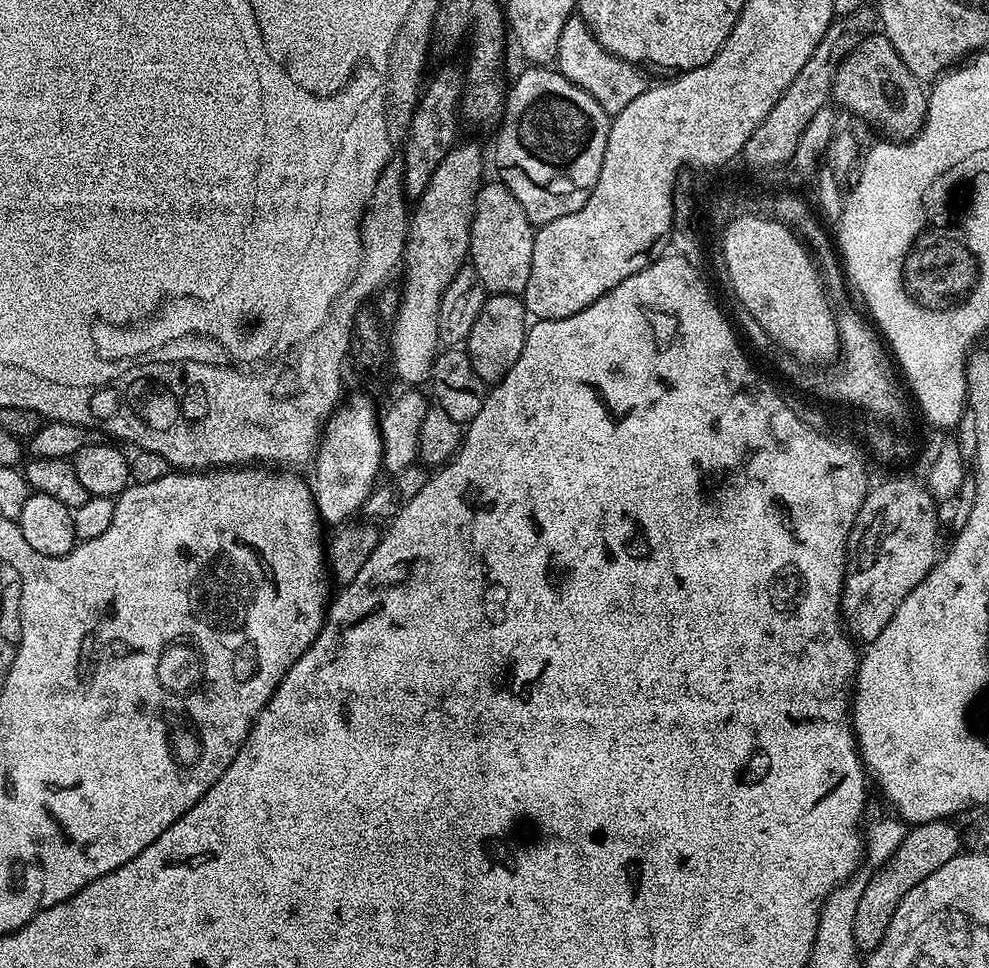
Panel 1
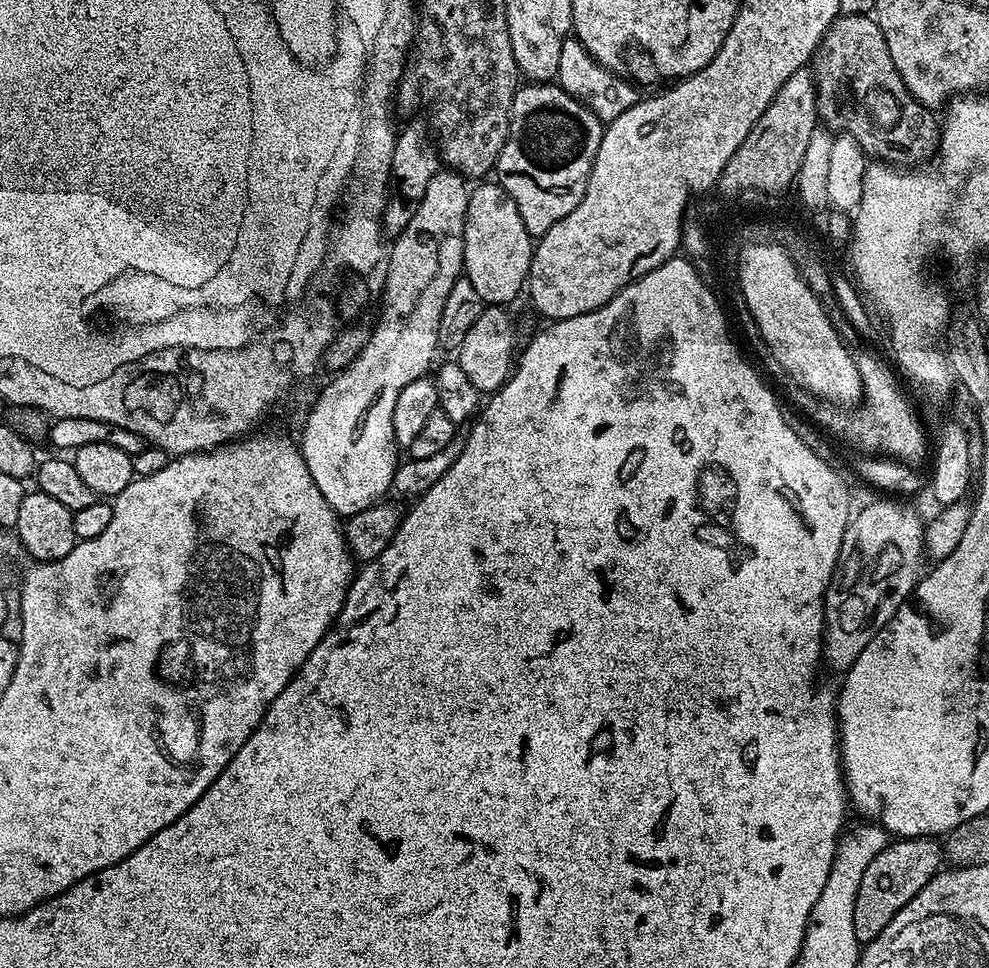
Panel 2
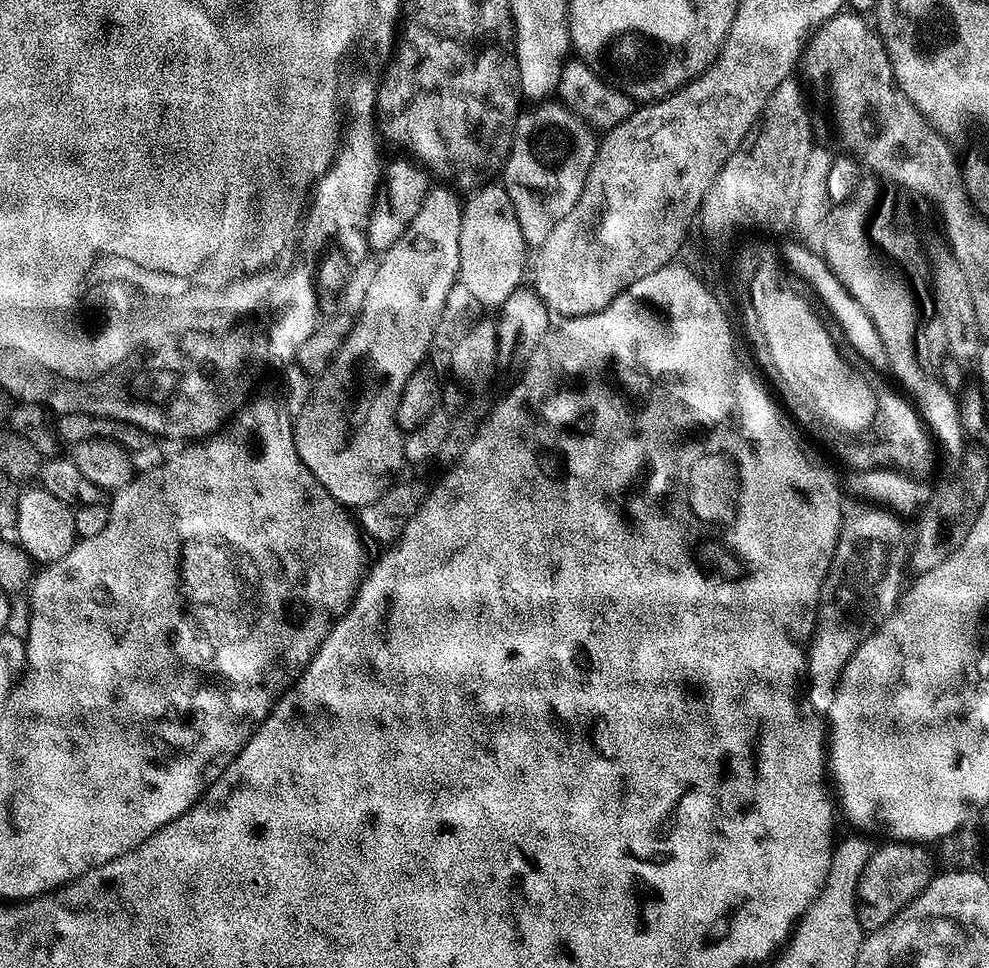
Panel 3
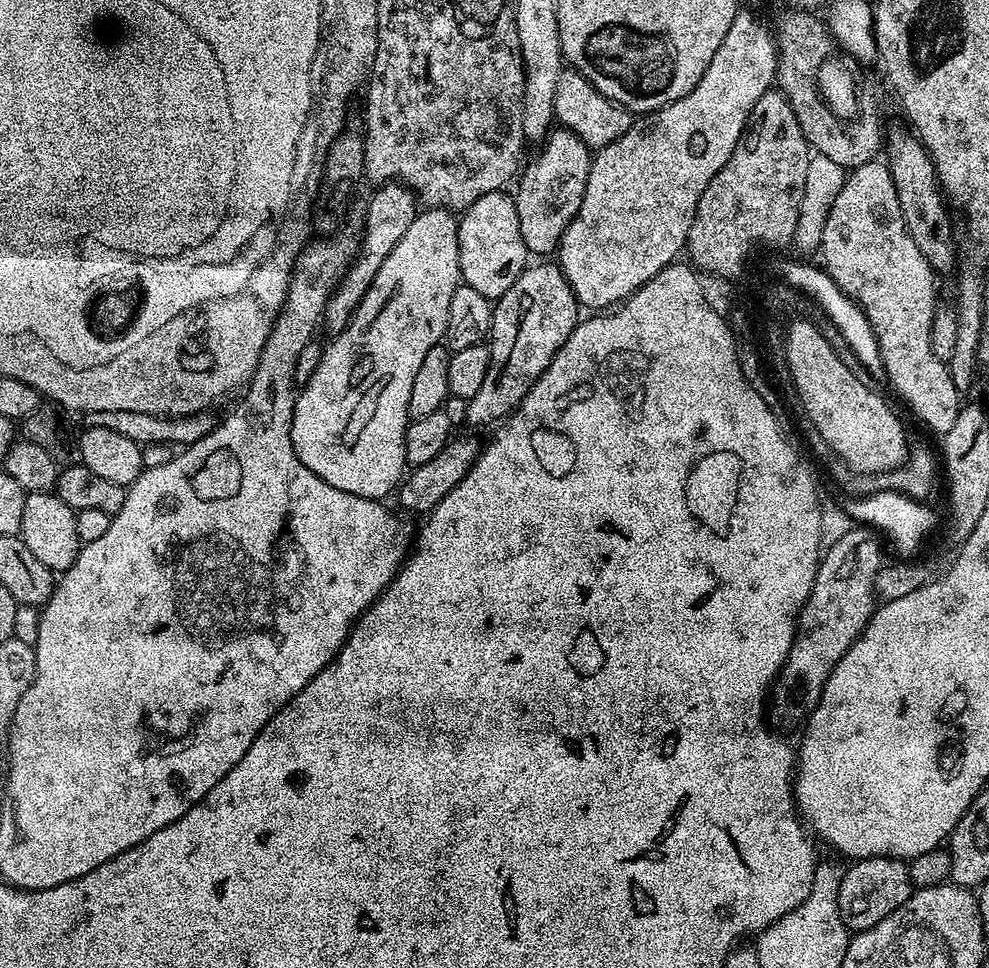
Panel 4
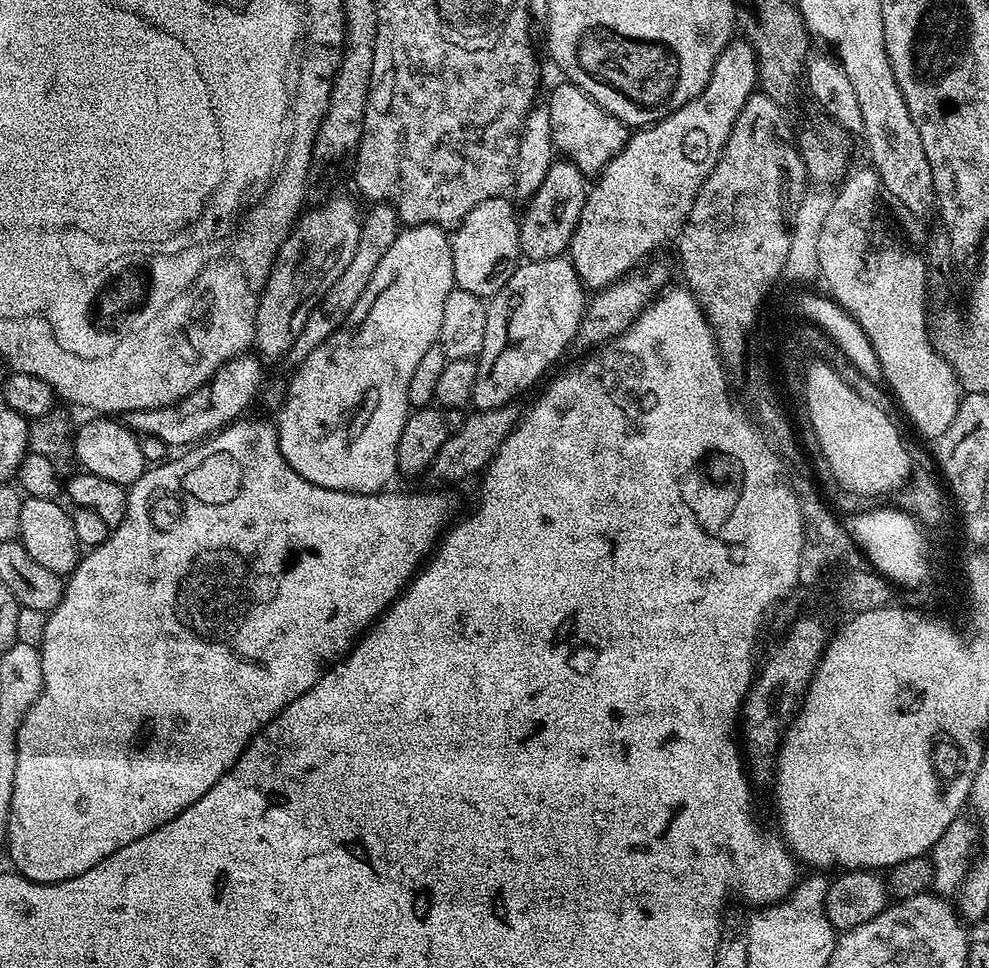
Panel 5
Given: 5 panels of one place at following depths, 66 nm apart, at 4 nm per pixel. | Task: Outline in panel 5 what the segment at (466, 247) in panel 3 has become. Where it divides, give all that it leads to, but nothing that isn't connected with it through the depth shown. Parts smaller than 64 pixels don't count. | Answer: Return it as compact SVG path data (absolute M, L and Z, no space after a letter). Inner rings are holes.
M507 195L486 198L451 233L455 287L481 298L491 298L506 286L510 274L521 263L518 208L516 212L517 205L508 199Z

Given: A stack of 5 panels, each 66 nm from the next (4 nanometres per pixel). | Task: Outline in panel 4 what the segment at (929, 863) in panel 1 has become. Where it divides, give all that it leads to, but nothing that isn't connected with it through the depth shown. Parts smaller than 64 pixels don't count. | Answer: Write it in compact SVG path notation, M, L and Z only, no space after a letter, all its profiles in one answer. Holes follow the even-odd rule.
M875 856L849 863L838 890L838 910L842 914L842 922L852 934L870 930L878 926L882 918L894 914L902 902L911 898L913 891L912 875L908 873L905 861L890 856Z

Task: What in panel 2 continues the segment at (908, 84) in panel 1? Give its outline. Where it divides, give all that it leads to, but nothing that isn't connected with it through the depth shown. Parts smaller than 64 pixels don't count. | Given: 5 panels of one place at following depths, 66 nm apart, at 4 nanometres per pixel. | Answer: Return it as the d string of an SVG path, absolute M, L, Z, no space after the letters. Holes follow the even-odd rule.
M871 15L837 16L824 39L817 45L810 61L810 71L816 78L816 90L821 101L836 108L844 119L843 131L853 136L866 157L876 162L887 162L893 166L920 166L938 144L938 124L932 121L933 113L925 109L906 90L894 58L890 58L890 46L882 38L882 30Z

